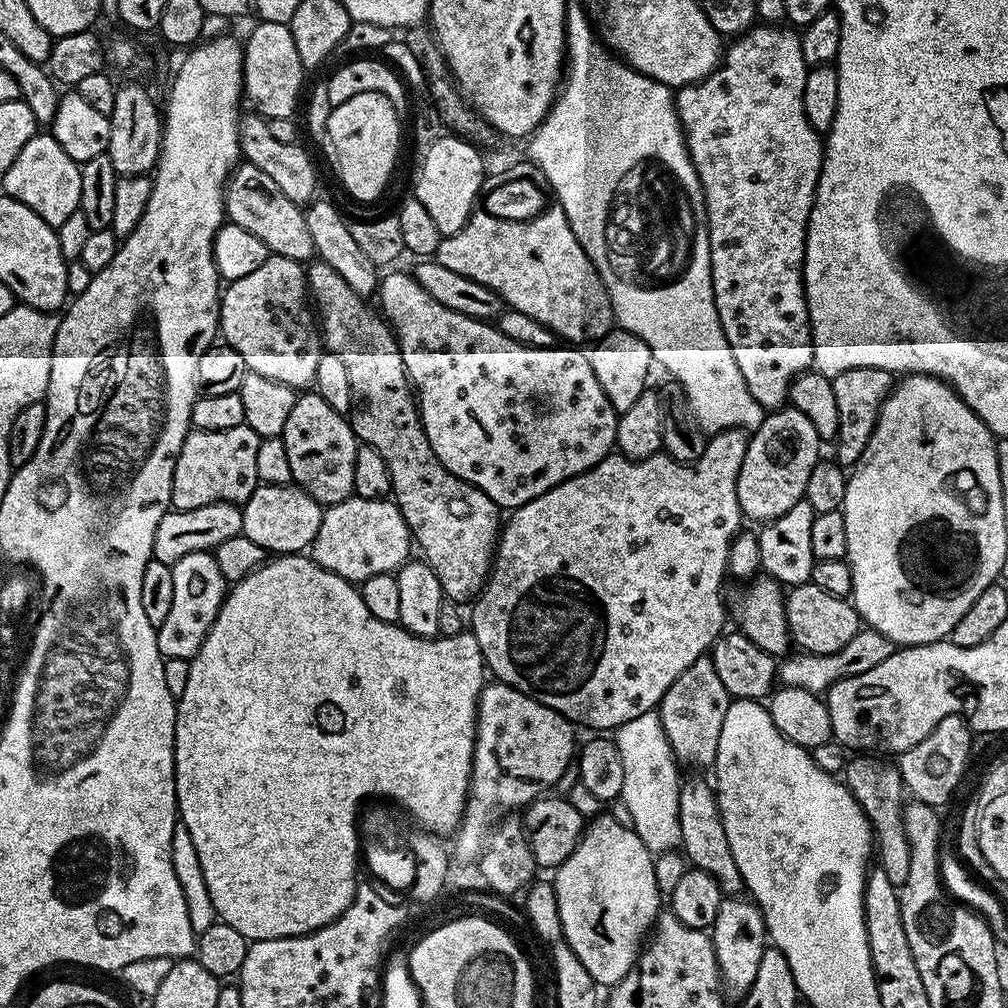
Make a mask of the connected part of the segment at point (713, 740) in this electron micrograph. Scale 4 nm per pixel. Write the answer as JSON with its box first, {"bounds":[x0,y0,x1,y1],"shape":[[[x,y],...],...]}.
{"bounds":[658,655,729,768],"shape":[[[711,655],[699,656],[690,667],[682,670],[682,674],[678,674],[670,690],[666,690],[660,699],[658,711],[662,730],[666,730],[672,753],[681,765],[693,764],[696,768],[715,765],[718,734],[722,734],[722,718],[726,718],[729,703],[728,691],[714,671]]]}

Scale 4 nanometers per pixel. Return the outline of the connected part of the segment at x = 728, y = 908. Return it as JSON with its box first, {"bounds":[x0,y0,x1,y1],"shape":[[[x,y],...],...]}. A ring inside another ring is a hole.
{"bounds":[710,898,766,998],"shape":[[[724,898],[718,906],[718,918],[714,918],[710,929],[714,954],[718,958],[720,979],[725,989],[736,998],[743,998],[754,982],[754,974],[758,974],[758,962],[762,962],[762,954],[766,947],[766,929],[764,916],[755,903],[748,898]]]}

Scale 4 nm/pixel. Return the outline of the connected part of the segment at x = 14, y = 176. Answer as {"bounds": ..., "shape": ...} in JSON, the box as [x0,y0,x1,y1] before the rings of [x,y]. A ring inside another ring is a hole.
{"bounds":[2,134,82,229],"shape":[[[38,134],[22,146],[18,158],[14,158],[10,170],[2,173],[4,180],[3,195],[22,202],[22,206],[30,206],[42,222],[51,228],[58,229],[70,214],[77,212],[82,194],[82,178],[80,177],[80,164],[58,146],[56,139],[51,134]]]}

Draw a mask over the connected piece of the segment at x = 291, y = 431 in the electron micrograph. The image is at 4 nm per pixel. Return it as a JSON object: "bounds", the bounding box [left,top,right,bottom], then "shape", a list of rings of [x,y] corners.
{"bounds":[282,390,358,506],"shape":[[[314,390],[305,391],[296,397],[294,410],[290,410],[290,418],[286,418],[282,439],[286,446],[286,459],[290,461],[292,483],[306,490],[310,498],[317,500],[321,506],[327,506],[342,502],[347,496],[353,495],[354,458],[358,441],[345,413],[334,410],[334,406],[330,406],[330,402],[326,402]]]}

